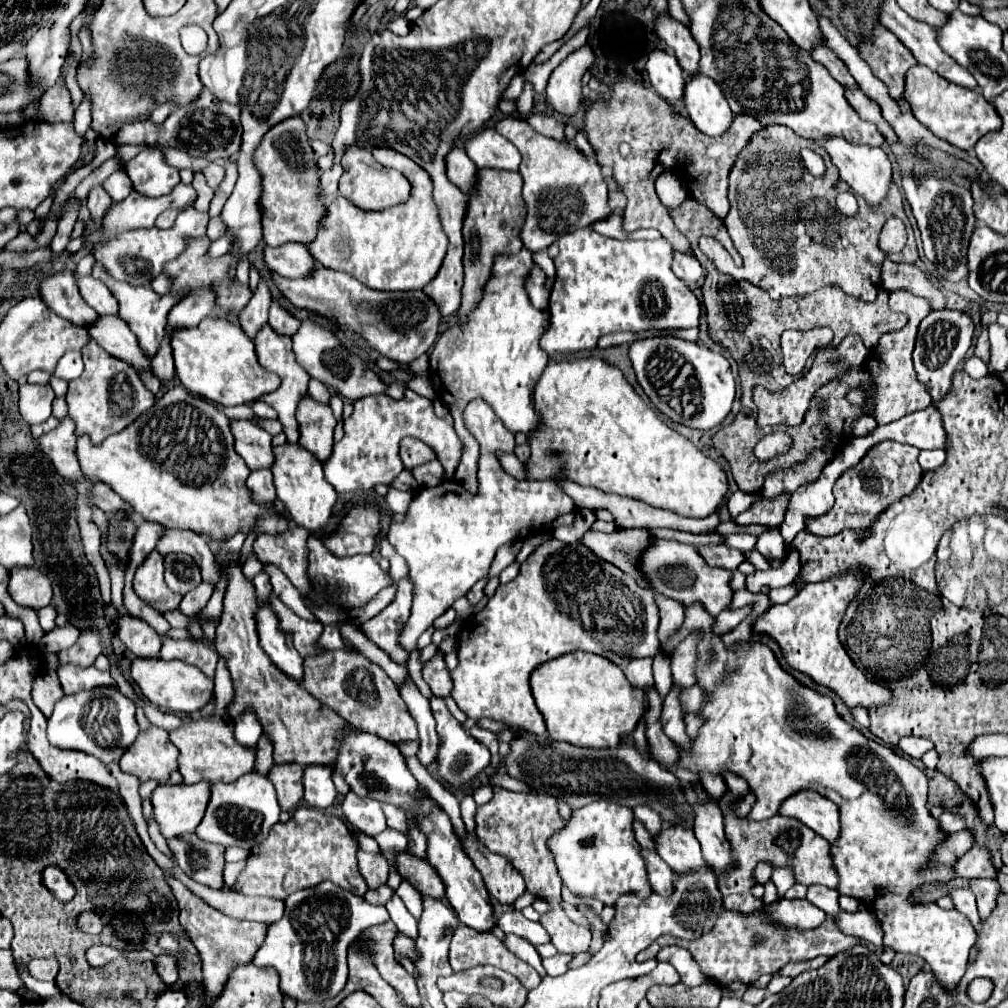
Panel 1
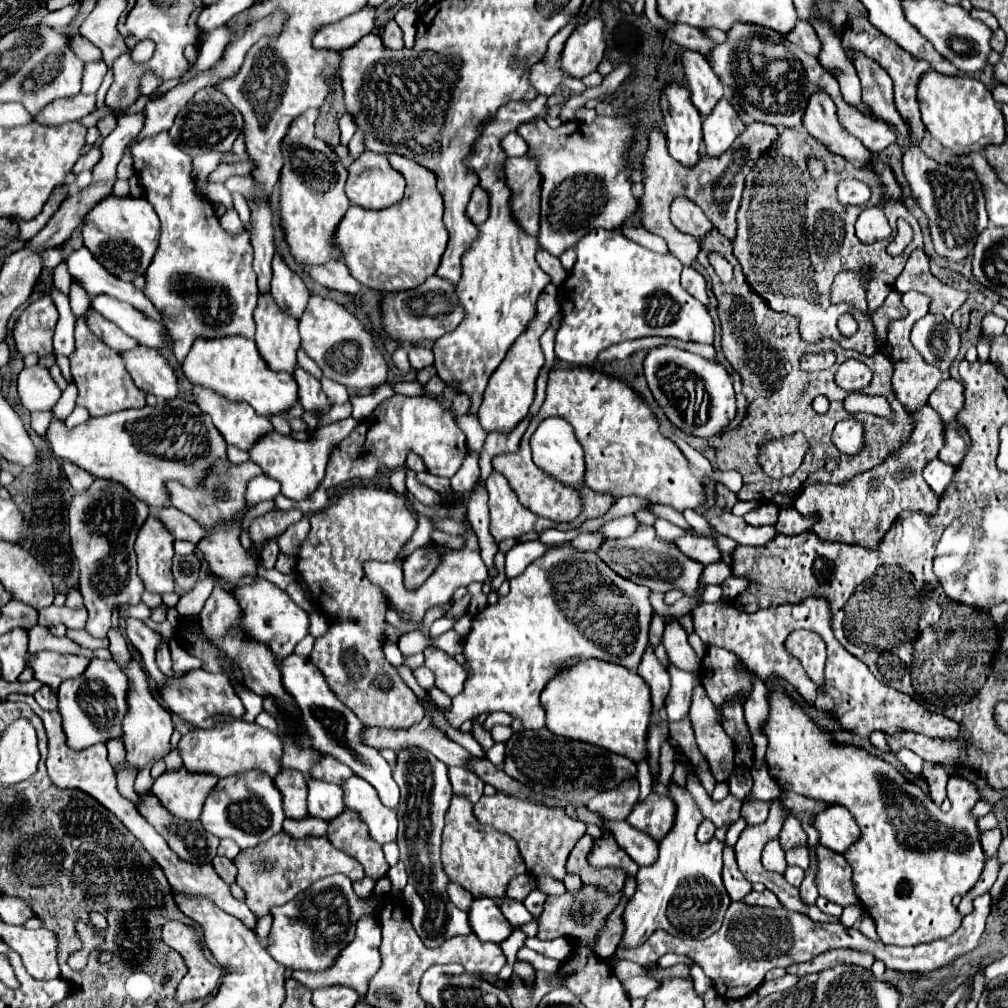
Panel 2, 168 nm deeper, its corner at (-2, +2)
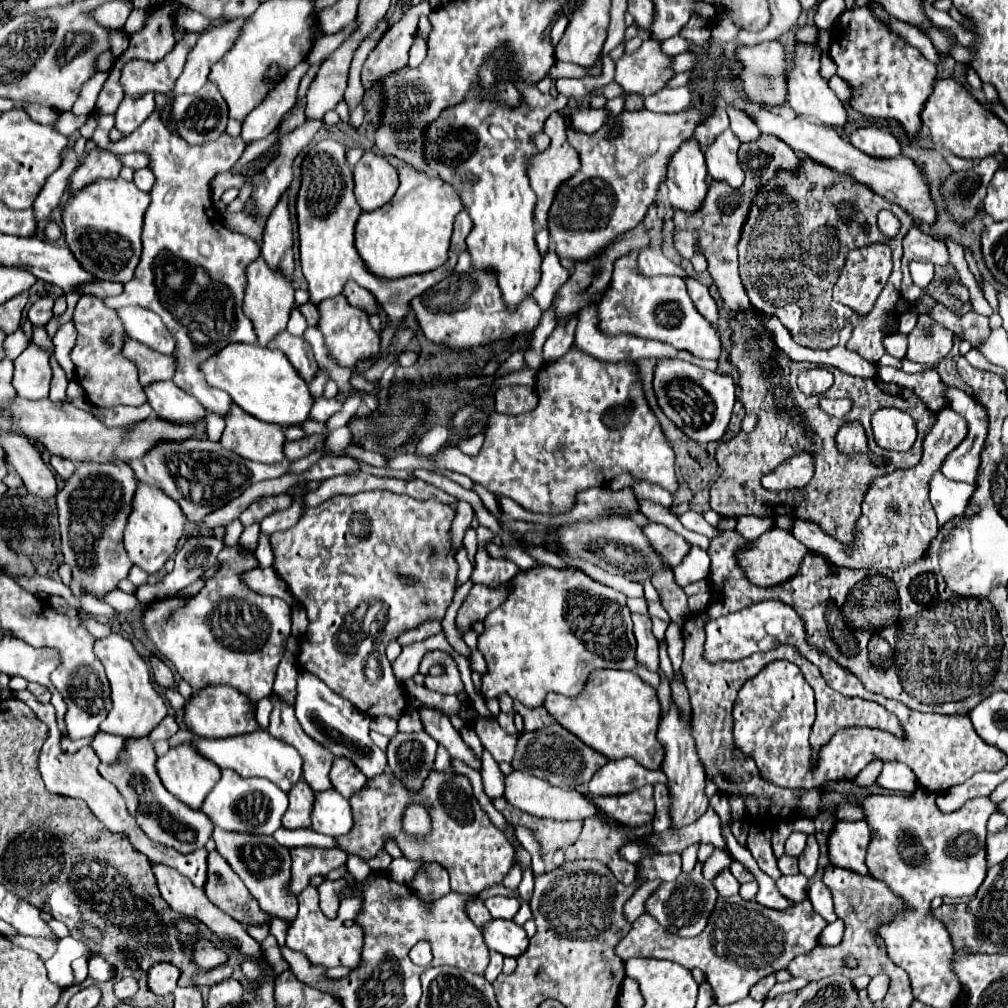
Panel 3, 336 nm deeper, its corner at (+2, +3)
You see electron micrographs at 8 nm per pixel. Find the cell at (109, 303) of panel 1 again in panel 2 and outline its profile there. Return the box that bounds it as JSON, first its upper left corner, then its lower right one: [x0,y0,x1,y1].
[92,295,172,351]

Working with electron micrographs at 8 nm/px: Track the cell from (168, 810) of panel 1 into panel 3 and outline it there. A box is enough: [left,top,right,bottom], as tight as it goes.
[156,742,220,810]

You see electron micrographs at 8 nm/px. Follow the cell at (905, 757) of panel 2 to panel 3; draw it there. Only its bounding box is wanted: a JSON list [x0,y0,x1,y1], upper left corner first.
[878,762,918,794]

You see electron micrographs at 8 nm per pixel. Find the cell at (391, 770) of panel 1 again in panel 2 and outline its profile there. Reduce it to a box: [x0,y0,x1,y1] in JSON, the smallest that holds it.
[468,899,514,943]

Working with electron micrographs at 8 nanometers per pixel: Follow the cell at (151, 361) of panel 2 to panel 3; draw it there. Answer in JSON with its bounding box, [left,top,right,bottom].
[144,382,206,422]

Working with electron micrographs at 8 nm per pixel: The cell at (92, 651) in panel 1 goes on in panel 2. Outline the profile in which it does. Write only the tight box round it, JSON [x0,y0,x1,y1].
[68,479,148,637]

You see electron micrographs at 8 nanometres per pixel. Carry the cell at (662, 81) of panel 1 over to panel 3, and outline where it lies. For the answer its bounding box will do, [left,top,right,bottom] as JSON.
[668,138,706,212]

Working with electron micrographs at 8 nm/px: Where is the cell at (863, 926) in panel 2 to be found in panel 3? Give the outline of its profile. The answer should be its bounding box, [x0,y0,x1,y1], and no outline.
[868,974,888,1002]

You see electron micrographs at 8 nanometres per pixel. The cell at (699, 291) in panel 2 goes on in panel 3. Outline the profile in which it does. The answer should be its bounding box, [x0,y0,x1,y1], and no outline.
[684,278,718,326]

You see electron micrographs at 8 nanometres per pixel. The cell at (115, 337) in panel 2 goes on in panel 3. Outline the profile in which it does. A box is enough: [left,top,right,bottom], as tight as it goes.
[122,336,174,386]

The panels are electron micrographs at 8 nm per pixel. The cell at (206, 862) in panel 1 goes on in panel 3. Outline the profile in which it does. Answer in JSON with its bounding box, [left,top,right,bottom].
[100,738,214,854]

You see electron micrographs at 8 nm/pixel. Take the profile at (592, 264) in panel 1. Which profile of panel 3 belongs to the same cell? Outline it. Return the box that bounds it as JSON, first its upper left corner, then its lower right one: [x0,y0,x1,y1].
[596,250,720,360]

